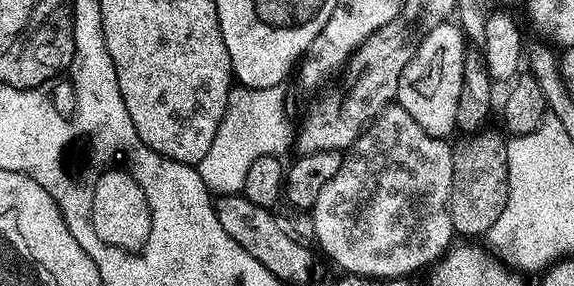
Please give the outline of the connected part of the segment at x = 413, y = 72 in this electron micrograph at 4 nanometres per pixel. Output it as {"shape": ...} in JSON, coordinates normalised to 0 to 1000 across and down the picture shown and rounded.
{"shape":[[[782,70],[763,84],[735,140],[735,154],[721,182],[714,224],[700,238],[700,280],[693,280],[693,322],[688,353],[735,444],[758,483],[779,486],[780,465],[794,455],[798,406],[798,350],[808,304],[808,119]]]}

